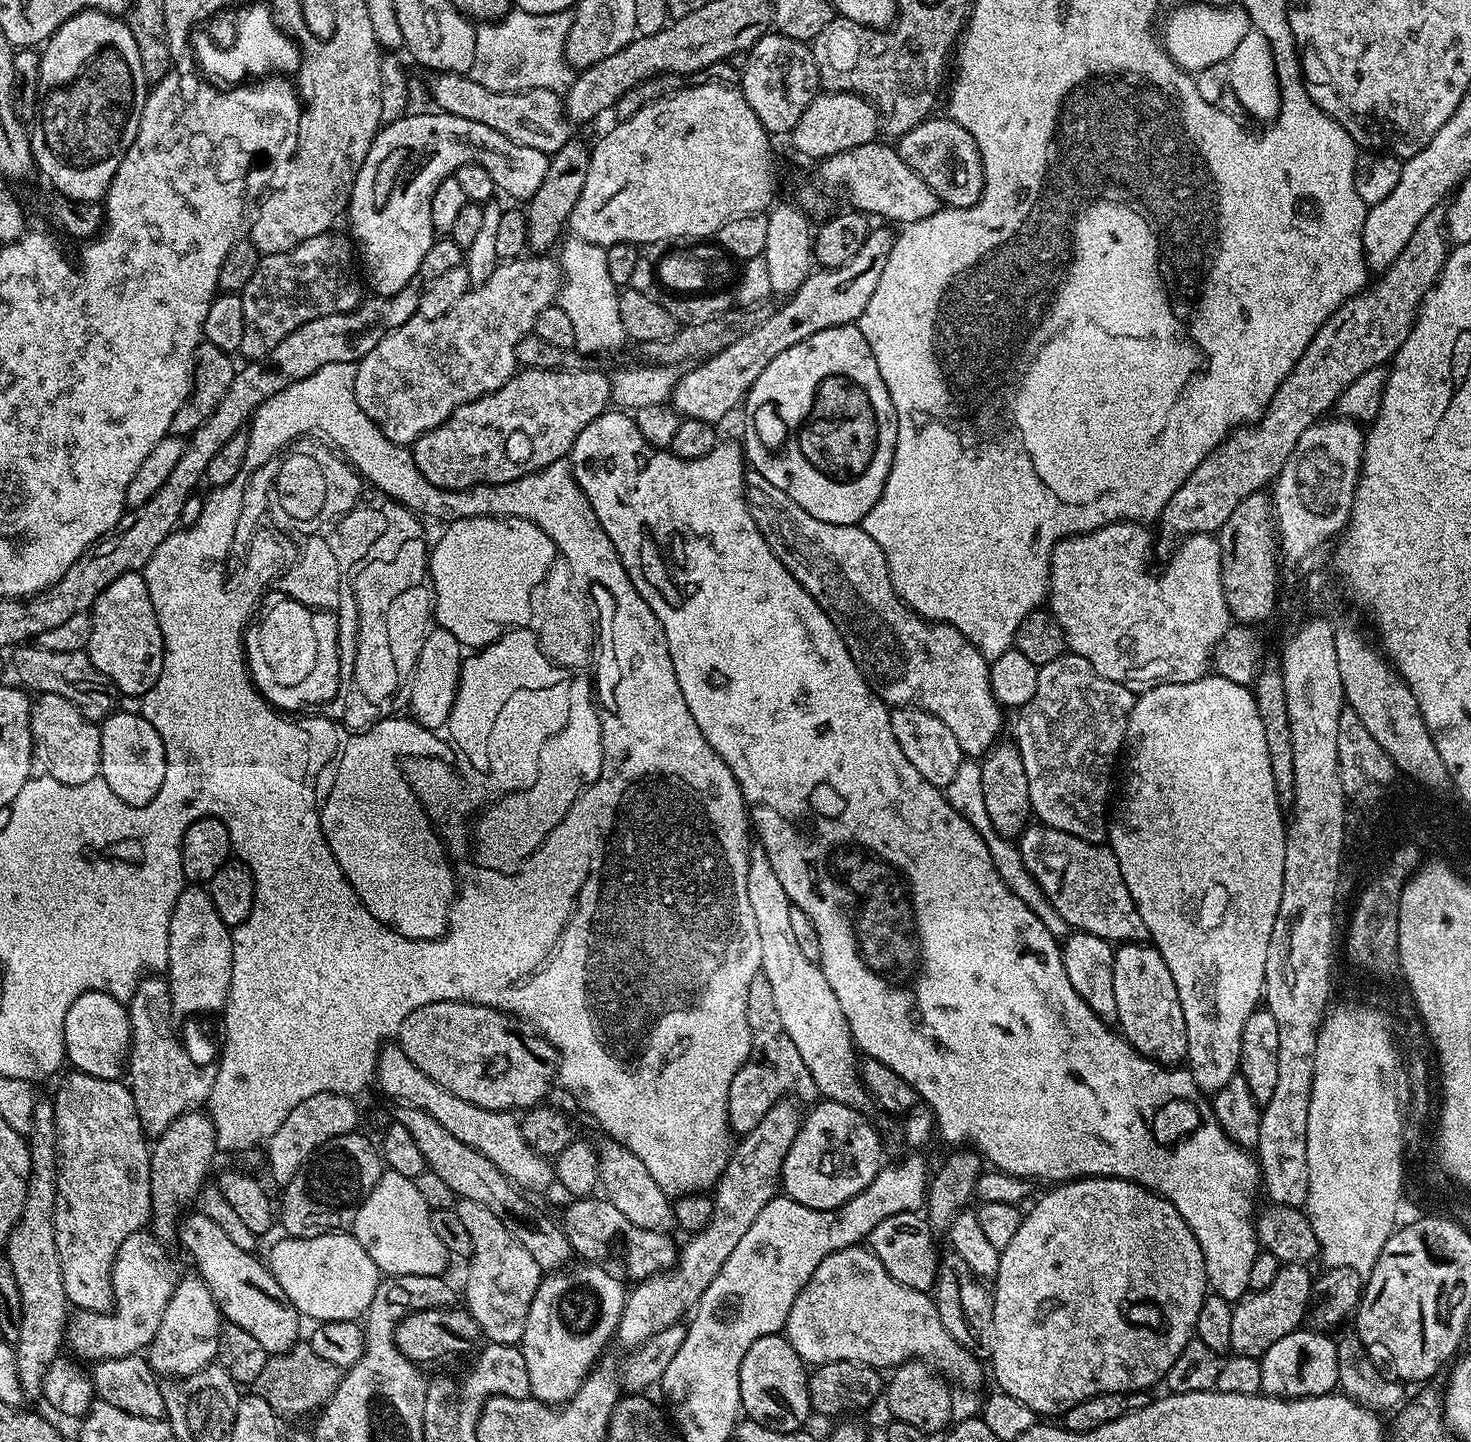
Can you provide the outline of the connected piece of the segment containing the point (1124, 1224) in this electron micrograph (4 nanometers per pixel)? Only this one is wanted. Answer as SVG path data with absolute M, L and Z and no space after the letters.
M1090 1176L1079 1180L1069 1180L1055 1185L1053 1192L1048 1192L1029 1212L1023 1213L1018 1234L1000 1253L998 1262L998 1274L994 1278L994 1291L992 1292L992 1368L990 1364L990 1376L996 1379L995 1387L999 1391L1010 1394L1010 1398L1018 1398L1022 1406L1030 1406L1037 1414L1044 1418L1063 1417L1070 1406L1078 1406L1086 1398L1094 1394L1106 1394L1107 1392L1142 1392L1151 1389L1151 1384L1156 1384L1165 1379L1174 1366L1174 1358L1168 1352L1168 1348L1156 1350L1156 1354L1144 1352L1144 1358L1128 1358L1128 1356L1142 1356L1142 1352L1116 1352L1116 1346L1110 1342L1112 1338L1104 1330L1104 1310L1106 1310L1106 1300L1108 1306L1112 1306L1112 1298L1132 1298L1132 1296L1178 1296L1178 1346L1182 1340L1193 1339L1198 1322L1198 1310L1202 1310L1202 1302L1205 1296L1209 1295L1208 1279L1206 1278L1206 1262L1202 1258L1202 1246L1198 1246L1198 1238L1186 1226L1182 1214L1163 1196L1157 1196L1156 1193L1148 1191L1140 1184L1135 1184L1132 1180L1118 1180L1111 1176Z

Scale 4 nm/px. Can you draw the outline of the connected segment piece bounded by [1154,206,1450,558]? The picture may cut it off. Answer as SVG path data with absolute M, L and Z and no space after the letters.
M1438 206L1430 210L1430 214L1426 214L1426 218L1418 222L1418 230L1410 234L1410 242L1406 242L1406 250L1402 250L1402 254L1394 258L1392 265L1375 277L1376 285L1374 280L1367 291L1355 293L1349 300L1344 300L1342 306L1338 306L1338 310L1334 310L1334 314L1330 314L1330 318L1322 322L1310 346L1306 346L1302 358L1298 358L1294 370L1290 370L1287 378L1280 383L1280 388L1268 404L1264 415L1247 426L1229 432L1227 438L1193 470L1190 478L1186 478L1186 482L1178 486L1170 502L1166 502L1158 517L1160 536L1158 532L1154 540L1155 555L1164 556L1163 558L1171 557L1182 538L1219 533L1220 527L1224 525L1226 518L1230 518L1230 514L1234 514L1242 498L1267 489L1275 481L1282 466L1286 466L1286 458L1290 458L1294 446L1298 446L1298 438L1302 438L1304 431L1327 413L1324 411L1331 404L1333 407L1339 401L1341 394L1354 382L1354 378L1358 378L1358 374L1366 374L1366 370L1374 370L1391 361L1402 346L1402 342L1406 342L1424 296L1436 285L1436 279L1442 274L1444 263L1448 261L1450 239L1446 226L1445 209Z

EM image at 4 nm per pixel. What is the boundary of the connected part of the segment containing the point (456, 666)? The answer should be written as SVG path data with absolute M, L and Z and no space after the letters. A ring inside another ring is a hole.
M439 626L433 627L424 640L418 654L418 662L410 682L410 716L422 727L439 731L447 725L449 712L454 708L454 700L460 679L460 667L464 661L464 648L453 634Z

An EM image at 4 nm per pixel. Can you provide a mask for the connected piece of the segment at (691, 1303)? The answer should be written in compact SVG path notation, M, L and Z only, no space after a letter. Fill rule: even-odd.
M781 1102L754 1126L754 1130L743 1133L744 1140L733 1147L728 1165L717 1180L712 1196L712 1218L702 1231L689 1235L688 1240L679 1249L676 1262L667 1272L657 1276L647 1276L635 1285L636 1289L627 1293L624 1313L620 1316L620 1327L615 1339L620 1340L624 1350L640 1347L647 1340L659 1337L666 1326L677 1323L684 1311L695 1309L700 1295L714 1282L714 1274L722 1270L722 1262L730 1258L734 1246L745 1236L746 1230L758 1218L762 1206L773 1200L781 1187L780 1171L786 1154L794 1142L802 1123L802 1112L795 1108L795 1103Z

